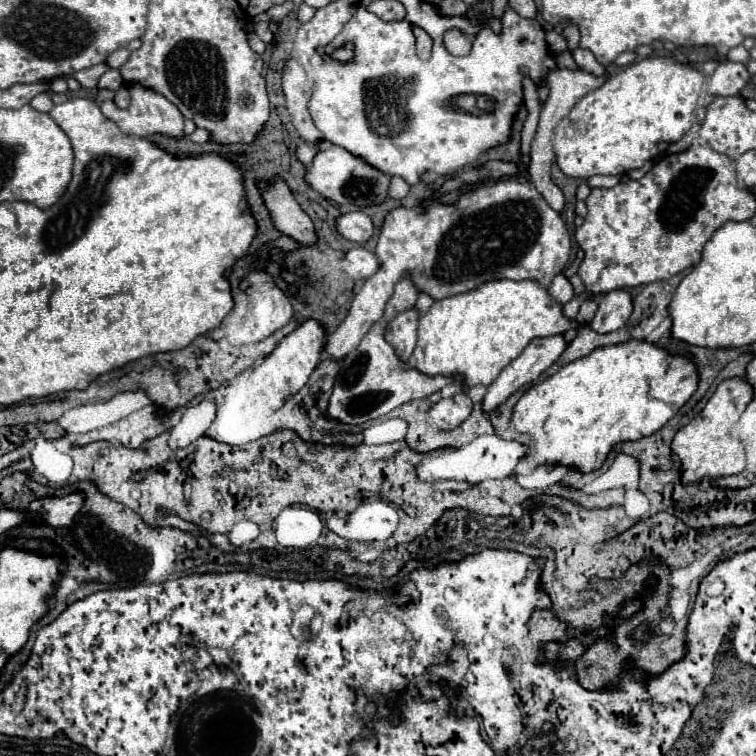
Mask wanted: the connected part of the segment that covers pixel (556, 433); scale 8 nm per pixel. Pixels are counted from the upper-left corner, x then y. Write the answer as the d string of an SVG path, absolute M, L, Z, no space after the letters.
M630 340L598 348L592 354L562 366L544 382L528 388L514 408L512 432L516 440L524 438L534 442L534 450L526 456L530 462L538 466L560 464L586 474L602 468L608 452L616 444L646 438L658 432L690 400L696 386L698 372L688 356L670 356L666 350L650 342Z

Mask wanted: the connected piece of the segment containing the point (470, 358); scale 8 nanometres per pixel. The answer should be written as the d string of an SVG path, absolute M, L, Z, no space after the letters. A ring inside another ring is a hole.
M492 280L480 284L476 290L450 296L444 300L438 300L432 304L432 308L420 316L418 324L418 344L414 348L412 356L412 366L426 374L426 376L454 376L460 374L464 378L462 386L472 388L472 386L490 386L498 374L502 372L504 366L508 366L534 338L544 338L544 336L554 336L554 334L564 334L570 328L576 328L578 324L568 320L562 314L560 304L552 302L548 292L540 288L532 280Z

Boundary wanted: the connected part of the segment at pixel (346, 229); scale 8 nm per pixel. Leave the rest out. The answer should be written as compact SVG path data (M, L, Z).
M348 212L348 214L340 216L336 220L336 228L346 240L358 242L358 244L368 242L374 234L374 224L372 224L370 216L366 216L364 212Z

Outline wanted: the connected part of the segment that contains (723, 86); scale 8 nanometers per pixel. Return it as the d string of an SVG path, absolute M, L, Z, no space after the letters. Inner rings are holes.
M724 62L724 64L718 64L716 72L708 80L706 92L714 96L736 96L742 90L742 86L748 82L748 78L750 74L744 64Z

